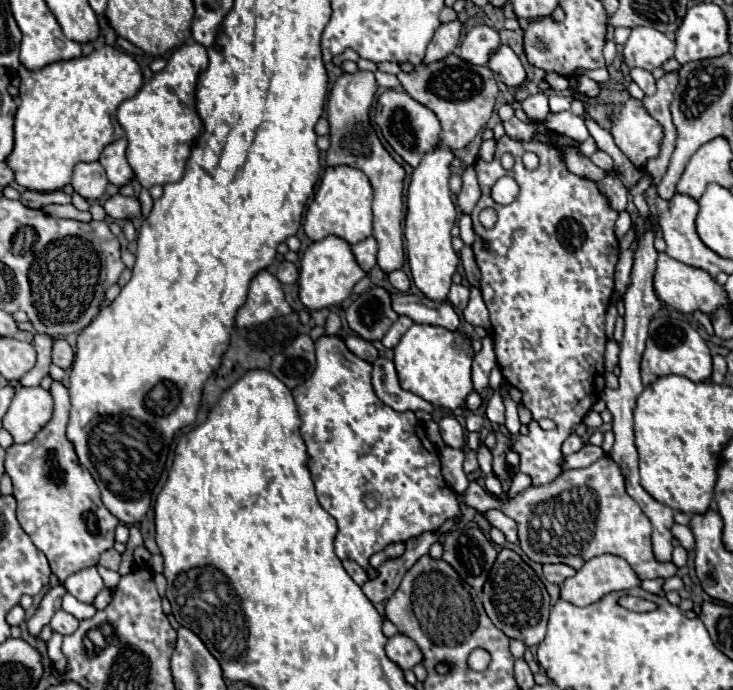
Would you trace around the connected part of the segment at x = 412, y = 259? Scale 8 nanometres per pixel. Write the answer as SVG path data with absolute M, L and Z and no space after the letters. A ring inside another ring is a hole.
M439 147L427 153L419 167L411 175L409 195L407 195L407 217L405 217L405 239L407 239L407 261L411 269L411 279L417 289L431 301L447 301L447 291L451 289L451 277L457 271L459 257L451 247L451 227L457 221L457 209L449 191L449 163L453 153L447 147Z

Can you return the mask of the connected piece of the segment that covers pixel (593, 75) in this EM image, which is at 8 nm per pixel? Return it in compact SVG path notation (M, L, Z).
M606 67L604 68L599 68L599 69L595 69L595 70L583 70L583 69L577 69L575 71L576 75L581 77L581 76L587 76L590 79L599 82L599 83L604 83L606 81L606 79L609 78L609 73L606 69Z

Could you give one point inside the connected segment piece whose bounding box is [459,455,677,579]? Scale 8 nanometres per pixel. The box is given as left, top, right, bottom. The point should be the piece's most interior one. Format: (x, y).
(583, 513)

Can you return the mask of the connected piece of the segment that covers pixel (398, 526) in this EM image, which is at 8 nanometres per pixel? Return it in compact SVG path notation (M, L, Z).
M323 335L323 337L319 337L315 341L315 355L317 355L317 369L315 369L315 373L311 375L311 379L307 379L307 383L301 383L299 387L293 389L293 397L295 397L297 409L299 409L299 417L301 417L301 437L303 437L305 445L307 445L307 453L309 453L309 471L311 471L311 477L313 477L313 483L315 483L321 507L337 521L337 527L339 527L339 533L335 537L335 555L341 561L343 559L353 559L355 563L359 563L367 571L369 579L375 579L375 575L379 575L379 571L369 565L369 559L371 559L373 553L385 549L393 541L413 539L415 535L423 535L427 531L435 531L437 527L441 527L449 519L461 521L463 519L461 507L459 507L459 501L457 501L457 495L453 493L453 489L443 481L439 453L437 453L435 445L427 439L423 423L417 421L417 417L411 411L397 413L397 411L393 411L391 407L387 407L385 403L381 403L377 399L377 395L375 395L375 391L371 387L371 363L367 363L361 357L357 357L355 353L351 353L347 349L345 341L341 337L337 337L337 335Z

